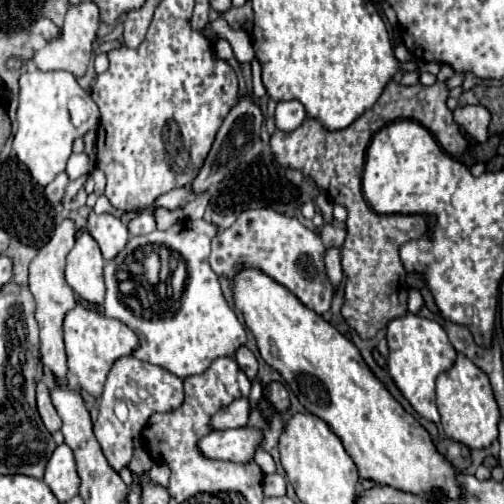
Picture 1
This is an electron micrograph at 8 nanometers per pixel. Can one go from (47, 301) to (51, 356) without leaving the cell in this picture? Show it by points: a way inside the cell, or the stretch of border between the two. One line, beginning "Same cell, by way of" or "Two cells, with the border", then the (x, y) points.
Same cell, by way of (53, 354)

